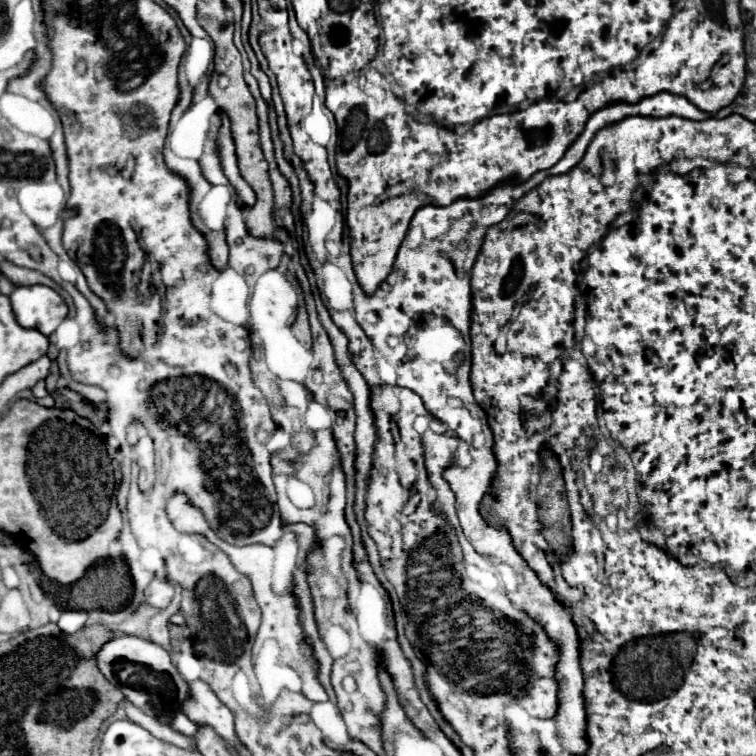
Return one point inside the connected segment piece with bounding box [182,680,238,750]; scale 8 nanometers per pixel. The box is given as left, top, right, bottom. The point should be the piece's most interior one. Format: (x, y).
(203, 707)

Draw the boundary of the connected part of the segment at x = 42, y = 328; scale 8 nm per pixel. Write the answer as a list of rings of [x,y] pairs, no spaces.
[[[40,284],[14,288],[10,294],[10,304],[22,328],[34,328],[44,336],[50,336],[68,314],[60,294]]]

